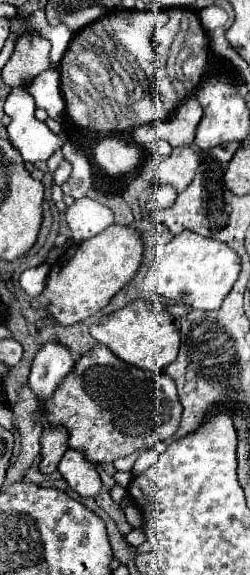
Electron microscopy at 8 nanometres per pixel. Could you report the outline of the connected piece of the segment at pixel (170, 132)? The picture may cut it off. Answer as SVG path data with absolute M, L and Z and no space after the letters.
M192 95L180 105L168 121L140 125L132 131L132 141L138 145L152 145L158 139L166 139L172 147L188 147L194 143L196 127L202 119L202 107Z

